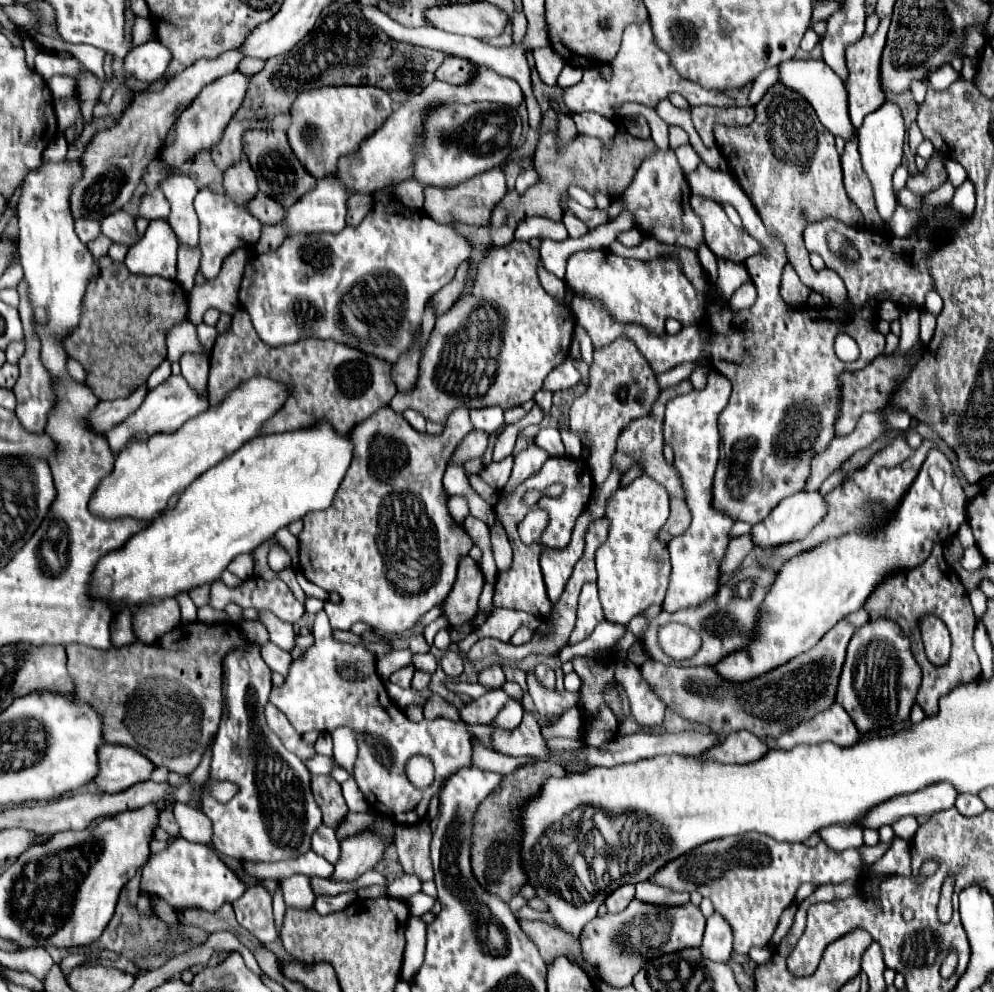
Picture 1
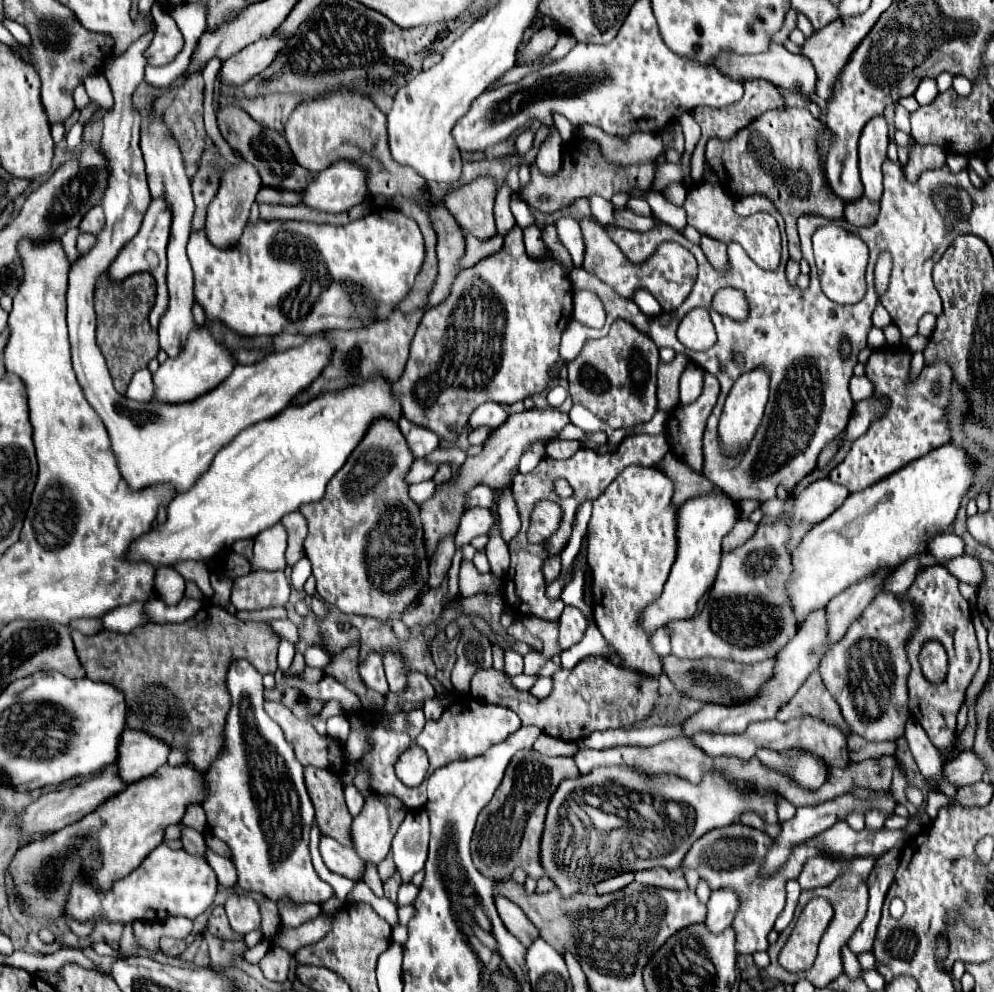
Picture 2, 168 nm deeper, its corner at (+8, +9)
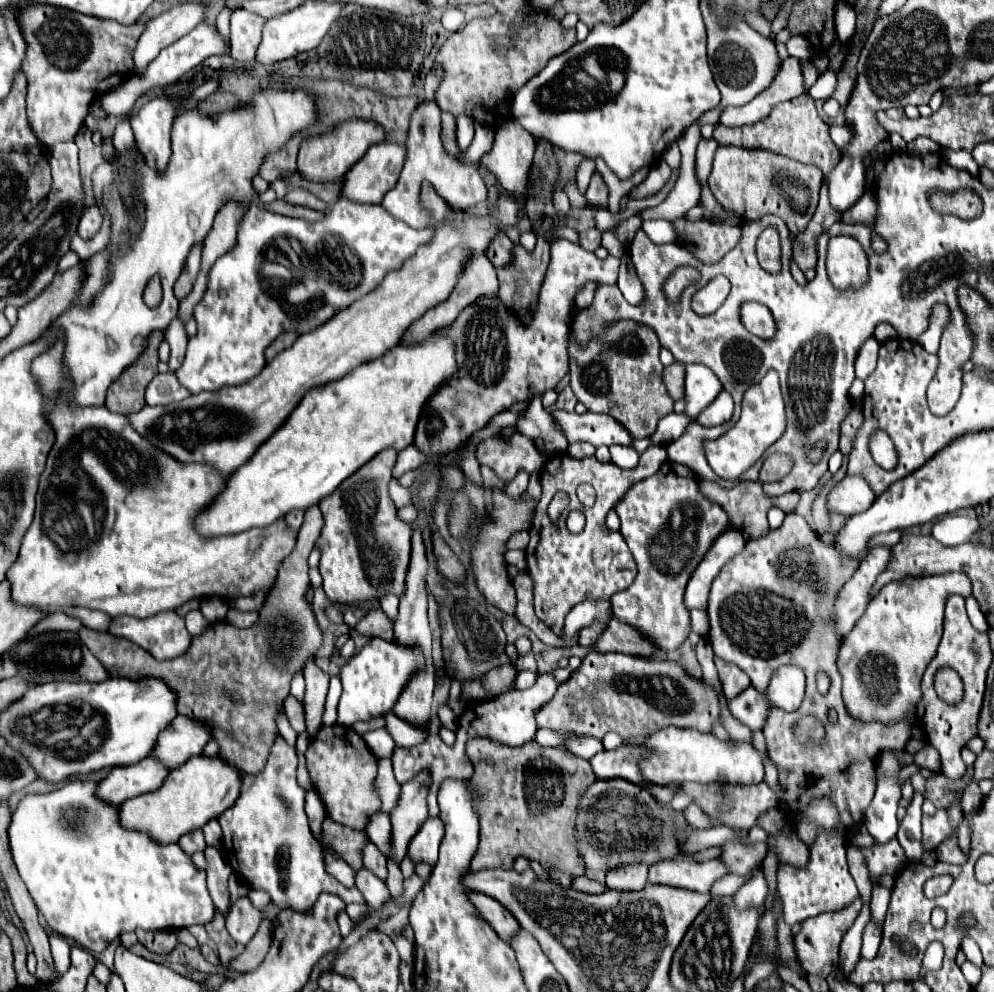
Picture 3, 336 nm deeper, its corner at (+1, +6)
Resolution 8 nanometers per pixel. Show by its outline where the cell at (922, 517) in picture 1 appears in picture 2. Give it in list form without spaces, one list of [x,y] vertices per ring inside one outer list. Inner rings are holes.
[[[948,443],[882,479],[882,482],[876,482],[874,486],[862,492],[852,492],[846,498],[846,502],[832,516],[816,524],[804,536],[800,546],[792,552],[794,572],[788,580],[786,590],[796,610],[798,624],[802,624],[812,610],[824,608],[830,602],[830,598],[838,596],[842,590],[846,590],[860,578],[866,578],[884,566],[896,568],[904,564],[910,556],[924,552],[926,540],[934,532],[938,534],[940,530],[952,524],[962,498],[968,494],[970,488],[976,486],[976,482],[976,462],[973,463],[962,447]]]

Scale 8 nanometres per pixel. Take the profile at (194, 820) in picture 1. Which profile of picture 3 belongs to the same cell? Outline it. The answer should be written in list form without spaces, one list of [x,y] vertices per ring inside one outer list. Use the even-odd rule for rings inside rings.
[[[249,887],[249,895],[247,897],[255,907],[265,907],[271,901],[271,897],[263,889],[255,889],[255,887]]]

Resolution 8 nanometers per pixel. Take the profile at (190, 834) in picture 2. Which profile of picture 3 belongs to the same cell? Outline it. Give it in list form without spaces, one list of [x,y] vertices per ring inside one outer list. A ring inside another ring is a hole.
[[[205,847],[205,859],[207,859],[207,887],[211,893],[211,899],[215,907],[225,915],[229,909],[229,889],[227,879],[233,873],[231,865],[225,861],[225,855],[217,847]]]

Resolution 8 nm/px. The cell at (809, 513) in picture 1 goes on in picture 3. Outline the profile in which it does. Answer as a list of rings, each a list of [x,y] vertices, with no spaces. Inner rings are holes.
[[[845,477],[827,495],[827,507],[831,513],[855,515],[869,509],[875,501],[875,493],[869,489],[863,477]]]

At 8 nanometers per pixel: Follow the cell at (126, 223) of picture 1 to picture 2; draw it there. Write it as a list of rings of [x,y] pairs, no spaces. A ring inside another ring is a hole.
[[[94,206],[80,222],[80,232],[88,232],[88,234],[98,234],[98,230],[102,230],[104,226],[104,214],[100,206]]]

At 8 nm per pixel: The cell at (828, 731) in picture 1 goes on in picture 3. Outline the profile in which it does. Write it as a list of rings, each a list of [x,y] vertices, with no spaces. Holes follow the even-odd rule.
[[[661,729],[645,743],[647,757],[641,761],[643,777],[655,785],[669,785],[679,781],[695,783],[735,783],[756,785],[764,780],[761,758],[753,758],[753,745],[739,741],[719,741],[715,735],[701,733],[697,729]]]

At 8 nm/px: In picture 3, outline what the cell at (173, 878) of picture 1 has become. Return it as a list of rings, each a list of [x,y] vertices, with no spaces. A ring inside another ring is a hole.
[[[71,781],[65,783],[61,789],[47,793],[47,795],[27,795],[19,801],[19,807],[13,811],[11,817],[11,827],[9,827],[9,845],[11,845],[11,853],[15,859],[15,865],[19,869],[19,875],[23,879],[23,883],[27,885],[33,901],[37,903],[37,907],[41,909],[41,913],[45,915],[49,927],[53,927],[55,931],[59,931],[65,937],[75,939],[81,947],[89,949],[91,953],[101,953],[115,937],[119,937],[125,931],[135,931],[145,929],[145,931],[165,931],[165,929],[185,929],[191,925],[205,925],[213,919],[213,901],[211,895],[207,891],[205,885],[205,871],[197,869],[191,861],[191,857],[177,845],[157,845],[151,839],[147,839],[143,833],[137,831],[127,831],[119,825],[117,821],[117,809],[109,807],[109,805],[101,805],[101,801],[97,801],[97,797],[93,797],[93,789],[97,783],[93,781]]]

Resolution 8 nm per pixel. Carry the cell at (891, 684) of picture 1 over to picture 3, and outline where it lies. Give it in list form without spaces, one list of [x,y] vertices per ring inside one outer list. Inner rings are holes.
[[[945,573],[945,575],[925,575],[905,581],[893,581],[879,589],[871,599],[863,617],[855,623],[849,637],[843,639],[837,653],[837,669],[843,679],[843,701],[851,717],[869,723],[895,723],[907,717],[915,717],[917,703],[921,699],[921,677],[937,651],[941,629],[943,629],[943,603],[947,595],[973,595],[971,579],[965,573]]]

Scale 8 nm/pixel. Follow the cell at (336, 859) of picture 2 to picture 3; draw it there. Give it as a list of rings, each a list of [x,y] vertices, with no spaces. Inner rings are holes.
[[[365,867],[363,869],[359,869],[359,871],[355,871],[355,887],[363,893],[363,897],[365,897],[365,901],[367,901],[367,905],[371,905],[373,909],[381,909],[383,907],[383,903],[387,903],[389,901],[389,891],[387,891],[387,885],[381,881],[381,879],[377,879],[371,871],[367,871]]]

